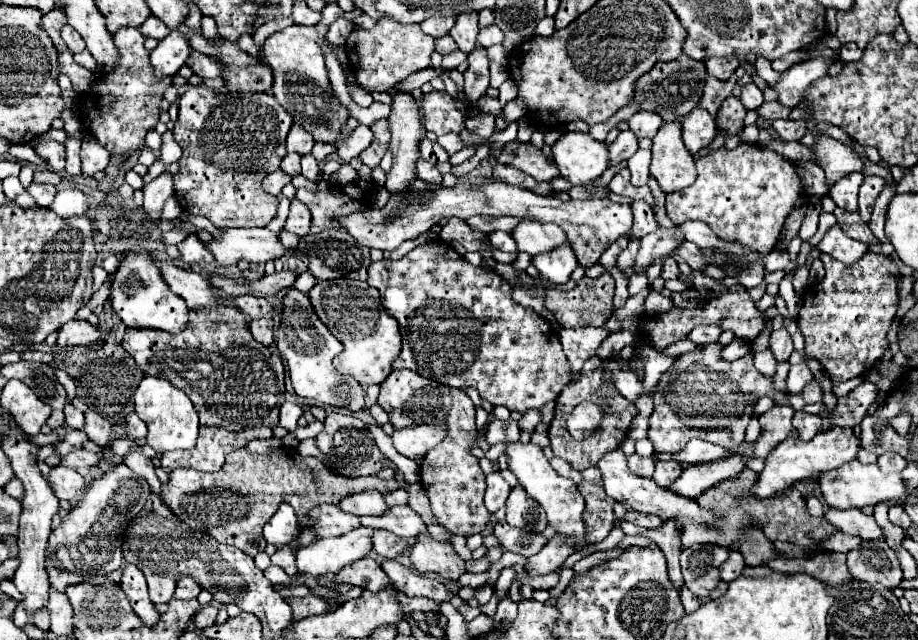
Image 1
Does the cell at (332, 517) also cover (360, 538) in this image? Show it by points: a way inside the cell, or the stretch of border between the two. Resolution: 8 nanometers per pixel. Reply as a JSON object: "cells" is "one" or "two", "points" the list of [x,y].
{"cells":"two","points":[[319,539],[341,536],[342,534],[347,534],[352,530],[356,530],[356,528],[359,528],[361,525]]}

